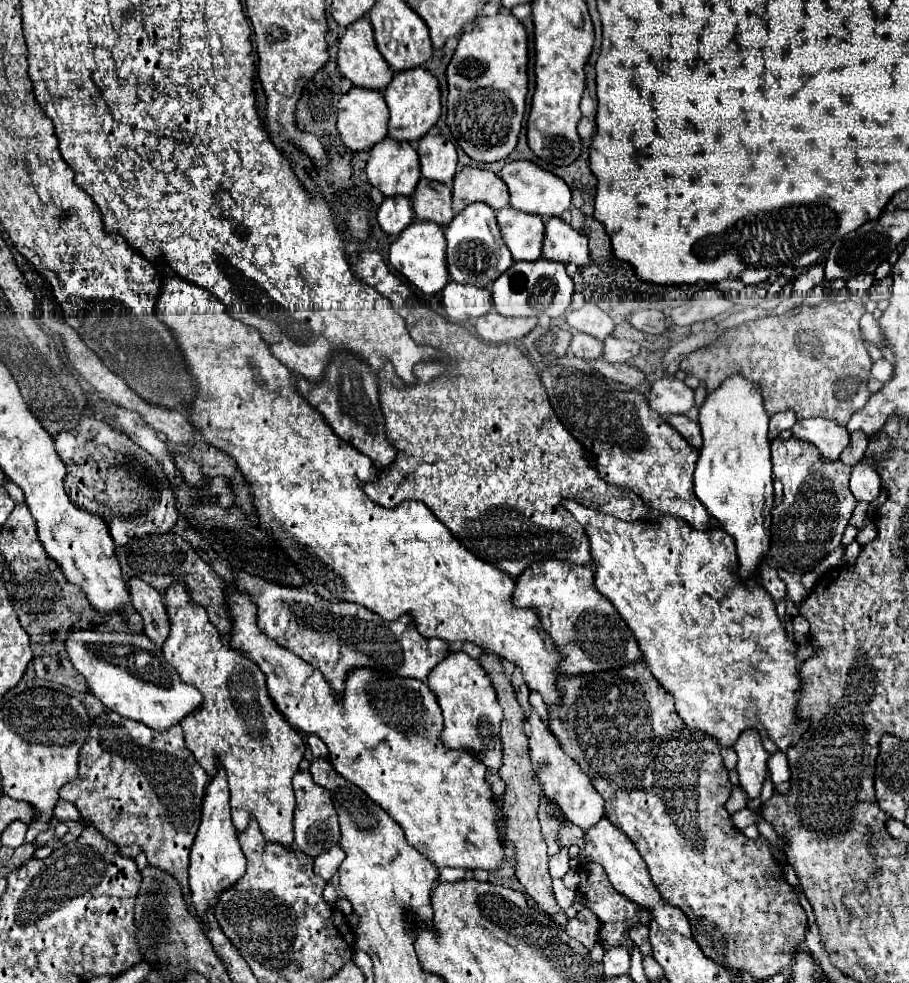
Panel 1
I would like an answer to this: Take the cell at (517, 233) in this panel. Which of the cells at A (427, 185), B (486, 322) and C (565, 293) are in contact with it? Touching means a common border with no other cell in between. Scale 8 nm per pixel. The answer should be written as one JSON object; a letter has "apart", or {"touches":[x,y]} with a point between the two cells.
{"A":"apart","B":"apart","C":{"touches":[528,261]}}

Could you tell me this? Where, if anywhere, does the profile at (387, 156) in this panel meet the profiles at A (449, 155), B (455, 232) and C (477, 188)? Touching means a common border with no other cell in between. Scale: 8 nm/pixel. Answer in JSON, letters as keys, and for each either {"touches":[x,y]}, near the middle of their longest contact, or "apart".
{"A":{"touches":[418,159]},"B":"apart","C":"apart"}

